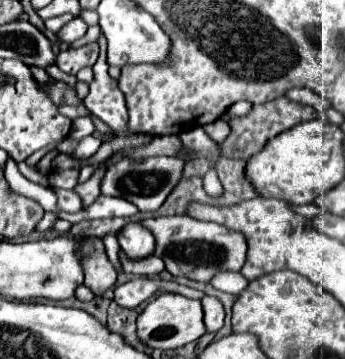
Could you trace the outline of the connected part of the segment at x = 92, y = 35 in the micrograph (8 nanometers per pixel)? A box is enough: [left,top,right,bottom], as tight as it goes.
[71,26,101,48]

